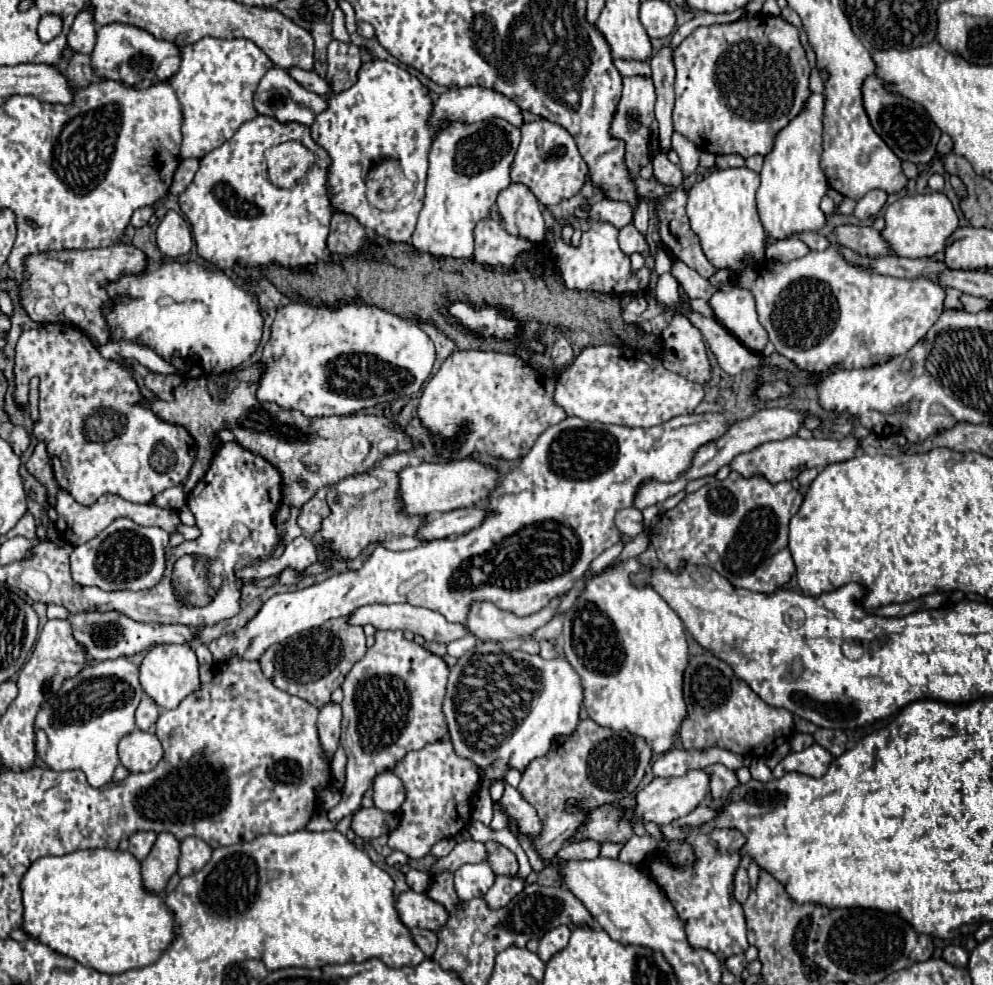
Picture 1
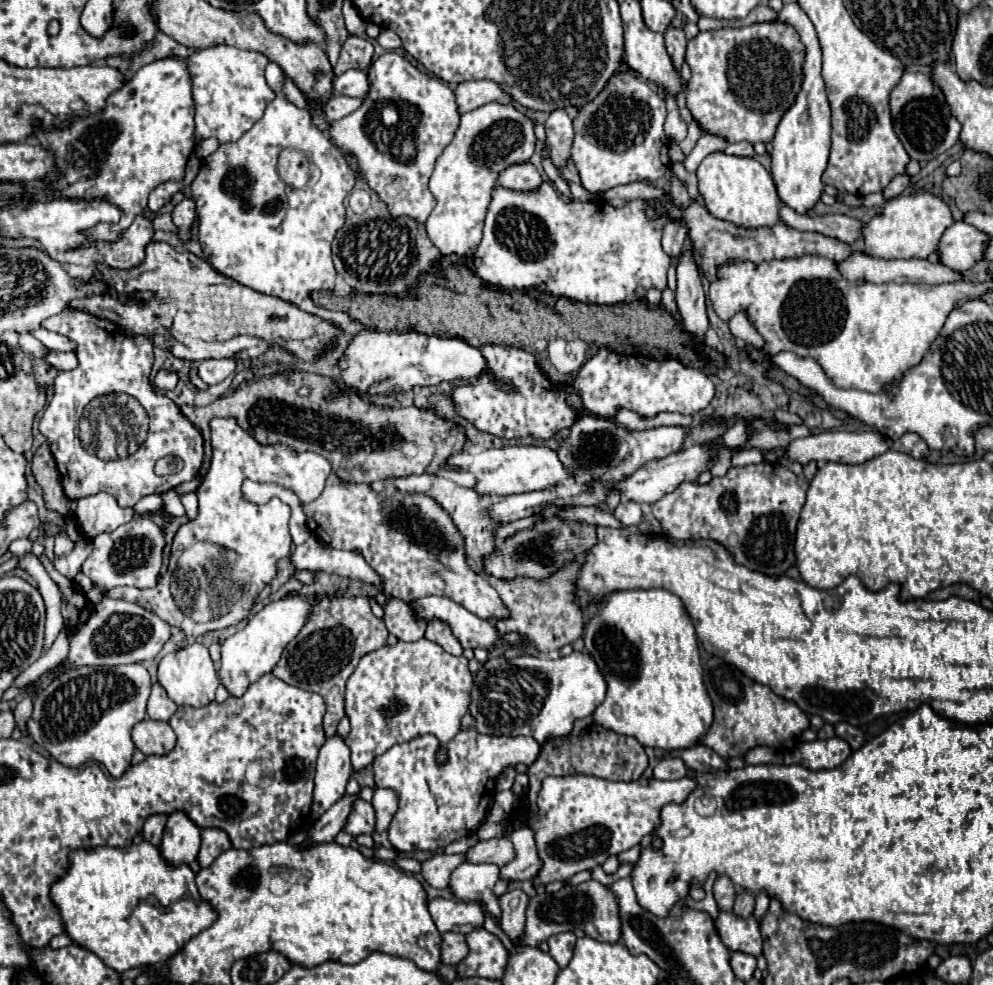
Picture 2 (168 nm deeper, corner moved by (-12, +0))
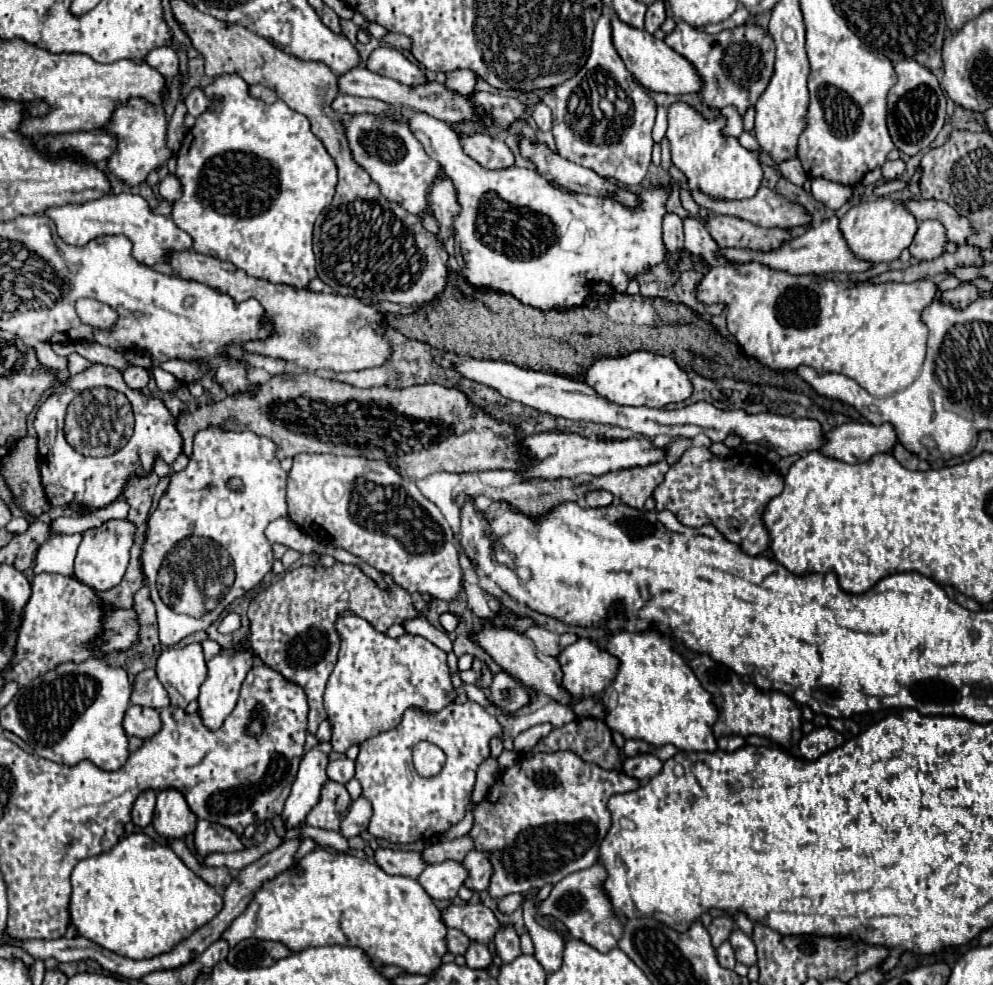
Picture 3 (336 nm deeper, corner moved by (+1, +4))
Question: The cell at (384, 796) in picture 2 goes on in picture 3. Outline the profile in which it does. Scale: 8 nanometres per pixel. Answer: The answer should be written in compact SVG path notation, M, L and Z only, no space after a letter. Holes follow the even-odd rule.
M363 796L359 800L355 800L347 812L347 816L341 820L341 836L345 836L347 840L353 836L359 836L367 824L371 820L371 804L367 804L367 800L363 800Z

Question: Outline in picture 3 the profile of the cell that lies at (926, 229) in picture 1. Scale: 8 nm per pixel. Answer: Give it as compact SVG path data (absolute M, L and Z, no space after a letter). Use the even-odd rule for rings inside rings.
M889 198L861 202L849 208L849 212L839 220L839 230L853 256L873 264L891 262L899 258L901 250L905 250L911 244L915 236L915 228L917 228L917 220L907 212L907 208L903 208L901 202L893 202Z

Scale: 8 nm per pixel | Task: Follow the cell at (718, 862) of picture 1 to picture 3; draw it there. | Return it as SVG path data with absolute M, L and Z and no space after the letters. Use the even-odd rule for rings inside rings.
M735 930L731 936L729 936L729 942L735 950L735 958L737 962L745 964L745 966L753 966L757 964L757 952L755 952L755 944L749 936L745 936L741 930Z

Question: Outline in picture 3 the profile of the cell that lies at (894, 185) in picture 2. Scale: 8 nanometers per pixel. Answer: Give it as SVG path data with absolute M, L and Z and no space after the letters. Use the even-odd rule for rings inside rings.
M901 158L899 160L887 160L883 164L883 178L885 180L895 180L903 174L903 170L905 170L905 162Z

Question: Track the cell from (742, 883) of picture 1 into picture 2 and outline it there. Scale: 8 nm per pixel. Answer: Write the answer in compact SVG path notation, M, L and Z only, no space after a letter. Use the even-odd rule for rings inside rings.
M740 890L736 894L736 902L734 902L734 912L742 918L748 918L754 912L754 894Z

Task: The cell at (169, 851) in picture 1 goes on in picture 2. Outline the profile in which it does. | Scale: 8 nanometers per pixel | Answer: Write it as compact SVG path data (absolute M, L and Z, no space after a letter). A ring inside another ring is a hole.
M174 812L168 816L164 838L160 844L160 854L166 862L174 866L190 864L196 860L200 850L200 828L184 816L184 812Z

